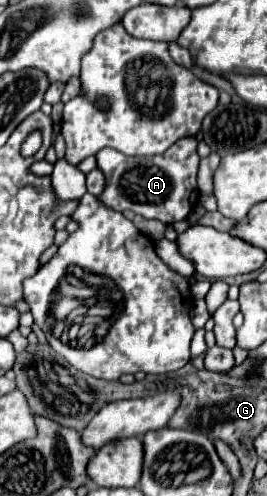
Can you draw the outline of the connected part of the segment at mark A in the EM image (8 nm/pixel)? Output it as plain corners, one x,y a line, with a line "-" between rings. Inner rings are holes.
181,138
163,156
133,158
113,148
105,148
101,150
101,154
97,154
97,166
107,180
105,192
99,196
99,200
113,210
131,210
135,214
141,214
143,218
155,218
171,224
177,220
185,220
199,200
199,156
195,138

